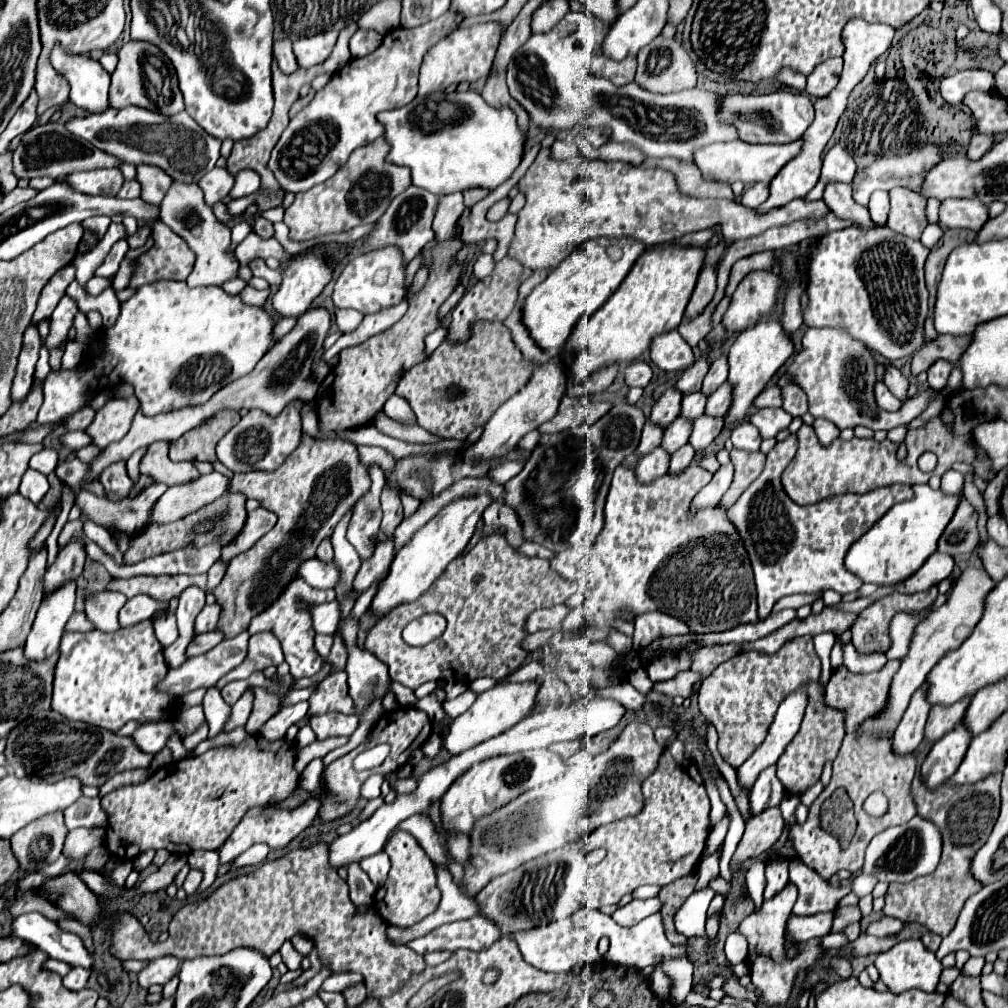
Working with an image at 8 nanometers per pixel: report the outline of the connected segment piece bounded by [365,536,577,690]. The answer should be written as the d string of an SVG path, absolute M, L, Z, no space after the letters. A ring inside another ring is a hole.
M489 536L489 538L481 540L475 548L471 548L469 552L465 552L457 560L453 560L453 564L449 564L449 570L445 570L445 576L441 576L441 580L437 580L437 584L433 584L433 588L429 588L429 592L419 596L419 600L401 604L401 608L395 608L393 612L389 612L389 616L383 616L369 630L365 648L387 664L389 674L395 682L401 682L403 686L407 686L411 690L419 688L423 682L429 682L429 680L447 680L447 682L453 680L453 682L465 682L465 684L469 684L477 678L483 678L483 676L501 680L501 678L509 676L511 672L515 672L529 654L519 648L519 642L525 638L523 626L525 626L527 616L537 608L563 604L575 592L577 592L577 584L557 576L549 568L547 560L525 558L525 556L517 554L515 548L507 546L503 536ZM427 612L437 612L437 614L445 616L447 632L443 632L431 644L421 646L421 648L403 644L403 638L401 638L403 626Z

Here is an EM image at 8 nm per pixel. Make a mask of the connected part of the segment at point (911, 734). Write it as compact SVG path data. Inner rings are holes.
M923 684L923 688L913 694L911 704L905 710L901 722L895 730L893 752L909 754L919 746L919 742L923 740L923 728L925 728L925 722L927 722L929 708L931 708L931 704L925 702L925 684Z

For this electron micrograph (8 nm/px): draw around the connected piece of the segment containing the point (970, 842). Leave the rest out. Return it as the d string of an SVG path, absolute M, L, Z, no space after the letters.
M917 770L913 780L913 798L917 804L917 814L935 822L943 834L943 854L937 870L933 874L921 876L909 884L889 884L885 896L885 916L893 916L905 922L919 922L939 936L947 936L957 922L957 916L963 908L967 896L981 890L981 884L969 876L969 864L975 852L989 838L993 824L999 816L999 772L993 772L973 784L955 784L945 780L935 790L929 790Z

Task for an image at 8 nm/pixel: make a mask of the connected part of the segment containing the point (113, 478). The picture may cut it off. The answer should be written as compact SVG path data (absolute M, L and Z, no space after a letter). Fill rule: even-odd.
M117 462L117 464L111 464L109 468L105 468L105 472L101 474L99 480L105 488L105 498L111 502L125 500L129 496L131 486L133 486L131 478L127 476L125 462Z

